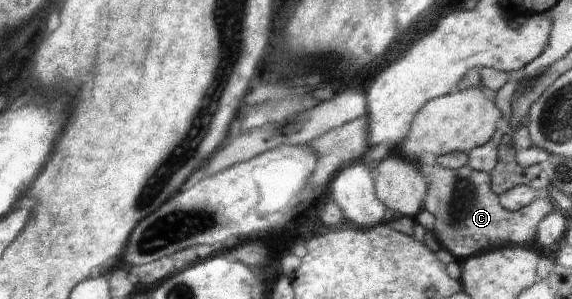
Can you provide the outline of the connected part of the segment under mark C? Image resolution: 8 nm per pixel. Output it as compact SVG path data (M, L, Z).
M422 165L420 172L428 179L428 195L425 197L424 209L432 213L435 217L433 234L443 249L447 249L461 262L472 255L482 254L488 249L494 247L504 247L504 245L528 245L528 241L534 239L538 223L554 209L549 197L536 199L528 207L521 207L517 210L506 209L501 203L499 195L496 195L491 189L491 175L478 171L466 165L460 169L446 169L436 165Z

